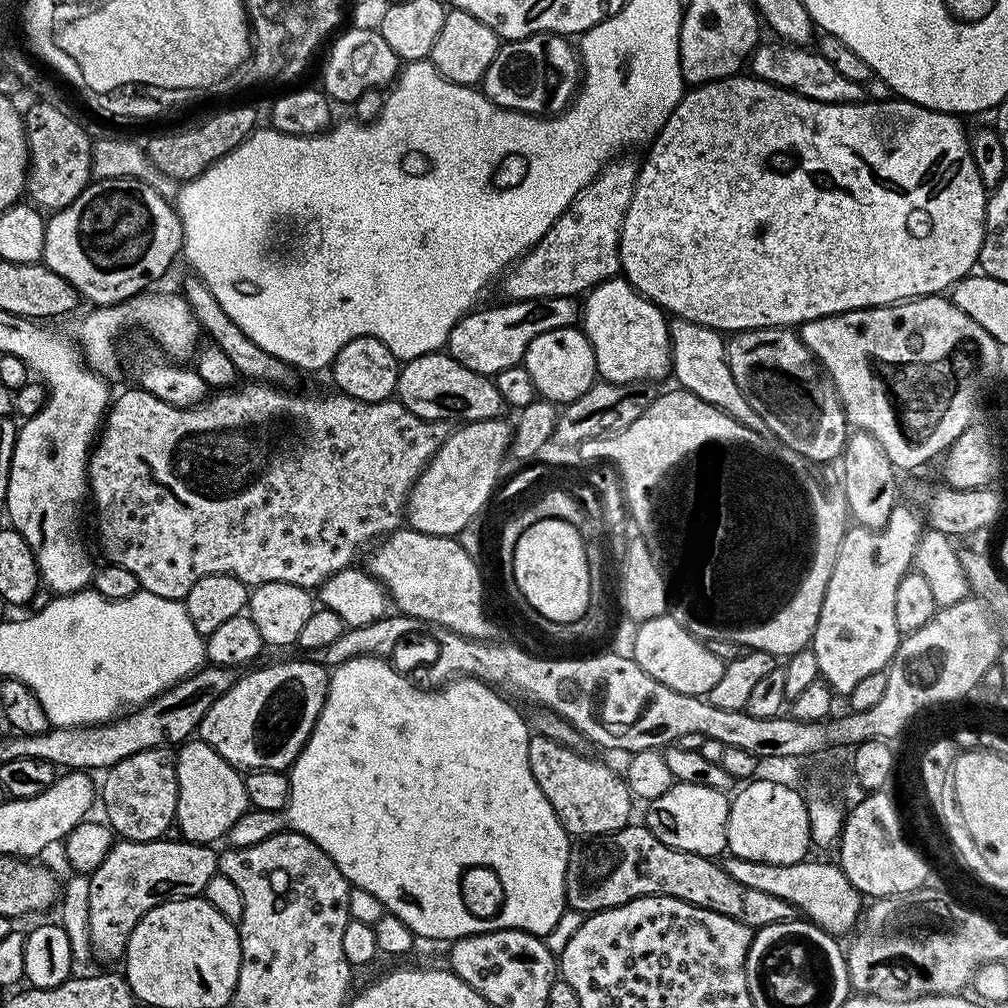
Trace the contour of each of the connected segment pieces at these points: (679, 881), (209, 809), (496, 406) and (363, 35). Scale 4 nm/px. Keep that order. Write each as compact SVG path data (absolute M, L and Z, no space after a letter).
M629 822L622 830L614 830L610 834L581 839L577 843L580 845L577 848L575 845L569 851L566 866L566 898L567 907L571 911L591 914L607 908L617 908L643 896L669 896L682 902L690 902L699 908L726 914L726 918L734 918L734 922L742 922L742 926L753 930L797 919L797 910L790 902L753 890L750 886L742 886L742 882L730 878L723 865L715 859L702 854L690 854L686 850L674 850L666 846L666 842L658 842L658 838L654 838L654 834L643 823L636 823Z
M189 738L179 745L176 752L176 769L178 770L178 806L176 807L175 827L180 828L179 834L191 844L215 845L240 819L244 811L249 811L248 795L244 785L244 776L218 750L211 748L206 741Z
M444 350L427 352L413 360L403 361L396 383L395 399L399 400L402 406L406 406L410 414L423 420L469 424L498 420L506 412L506 405L495 379L474 370L466 370L462 362L458 362Z
M353 26L348 30L349 32L341 31L331 41L332 49L330 49L330 44L327 49L328 57L326 57L327 52L323 57L325 60L322 91L333 102L339 102L339 100L354 102L366 90L383 89L385 86L391 85L400 75L402 67L402 61L394 54L394 50L390 50L390 46L386 46L386 38L382 38L379 31L362 30Z

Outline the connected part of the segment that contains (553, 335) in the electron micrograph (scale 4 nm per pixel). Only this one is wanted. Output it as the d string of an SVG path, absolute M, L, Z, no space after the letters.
M576 326L538 334L538 338L534 338L526 350L522 367L530 374L530 382L534 382L537 397L557 406L582 398L582 394L586 394L586 390L590 390L590 386L598 380L592 343Z

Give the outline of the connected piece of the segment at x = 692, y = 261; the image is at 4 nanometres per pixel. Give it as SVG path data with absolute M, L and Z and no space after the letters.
M751 74L727 76L725 80L711 80L708 84L689 87L678 106L670 114L663 128L656 133L651 141L652 149L648 152L644 164L639 165L634 186L634 198L630 198L630 210L626 210L626 218L620 231L620 270L623 279L627 280L641 296L657 304L665 313L673 317L700 323L702 326L715 328L721 334L745 332L751 328L786 328L799 326L807 320L817 320L823 316L837 316L839 312L856 312L859 308L886 308L889 304L898 304L906 300L917 300L920 296L944 294L953 284L964 279L977 267L980 251L984 245L984 213L988 206L988 196L982 178L978 178L978 166L974 166L974 158L968 149L969 133L959 124L957 117L950 112L935 112L926 106L918 106L909 100L888 98L877 104L861 102L859 104L827 104L799 96L796 92L788 92L777 84L767 84Z

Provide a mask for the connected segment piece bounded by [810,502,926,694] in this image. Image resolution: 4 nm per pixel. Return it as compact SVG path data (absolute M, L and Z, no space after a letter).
M904 502L897 503L890 518L880 528L852 526L847 529L840 543L838 558L826 586L818 626L812 635L810 645L818 658L818 670L822 679L836 694L847 694L862 682L862 678L875 672L883 672L892 663L896 648L900 645L902 634L894 622L894 594L898 594L898 582L908 575L916 559L916 547L926 524L921 513L907 508Z

